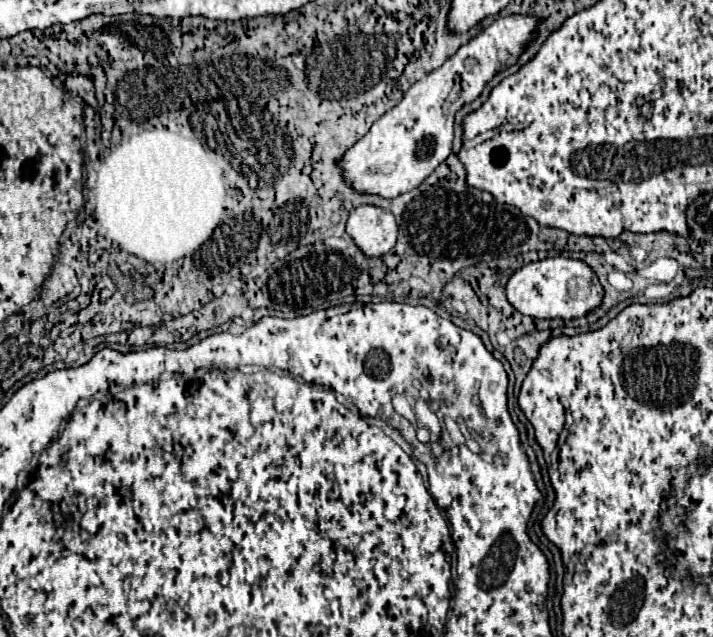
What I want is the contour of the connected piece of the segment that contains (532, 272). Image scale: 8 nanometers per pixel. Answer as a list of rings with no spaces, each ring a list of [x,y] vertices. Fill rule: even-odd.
[[[556,256],[540,262],[530,262],[514,272],[506,284],[506,296],[510,304],[526,316],[572,320],[594,312],[602,304],[604,288],[598,282],[598,276],[582,260]]]

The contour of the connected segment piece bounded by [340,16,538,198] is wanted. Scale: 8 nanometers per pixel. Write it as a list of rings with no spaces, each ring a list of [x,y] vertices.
[[[534,16],[498,18],[450,56],[438,70],[432,70],[412,84],[404,98],[346,150],[340,160],[344,180],[348,180],[356,192],[376,194],[380,198],[396,198],[418,188],[452,152],[454,114],[464,104],[472,102],[496,72],[518,60],[524,44],[536,38],[536,28],[538,18]]]

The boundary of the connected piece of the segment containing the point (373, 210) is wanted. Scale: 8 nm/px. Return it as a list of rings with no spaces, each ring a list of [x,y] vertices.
[[[360,206],[350,212],[346,232],[366,258],[378,258],[394,248],[398,226],[390,212],[376,206]]]

